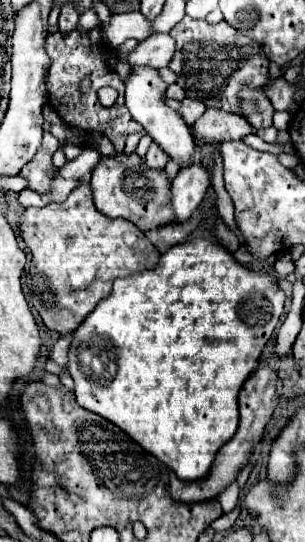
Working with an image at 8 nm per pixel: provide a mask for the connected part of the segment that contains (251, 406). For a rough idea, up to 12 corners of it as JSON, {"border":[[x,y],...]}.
{"border":[[268,365],[240,391],[238,431],[198,481],[170,475],[176,501],[220,495],[248,463],[282,395]]}

